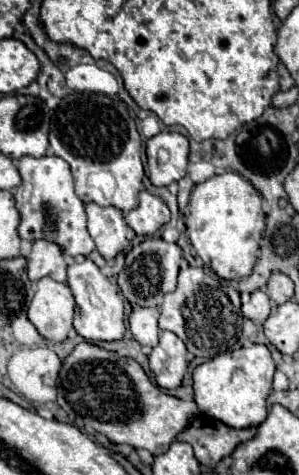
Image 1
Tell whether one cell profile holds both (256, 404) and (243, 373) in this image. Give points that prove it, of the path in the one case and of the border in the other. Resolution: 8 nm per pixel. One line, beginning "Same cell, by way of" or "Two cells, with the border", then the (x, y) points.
Same cell, by way of (247, 389)

